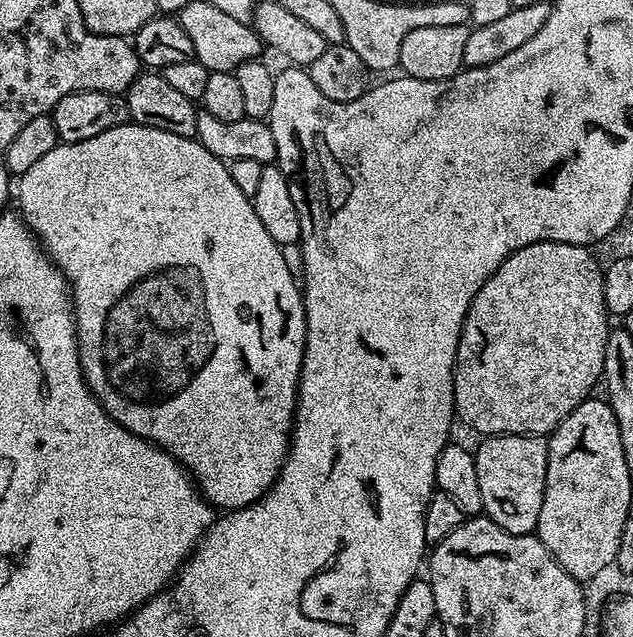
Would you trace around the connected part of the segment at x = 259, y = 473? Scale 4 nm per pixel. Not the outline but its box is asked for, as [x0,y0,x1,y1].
[16,123,306,511]

